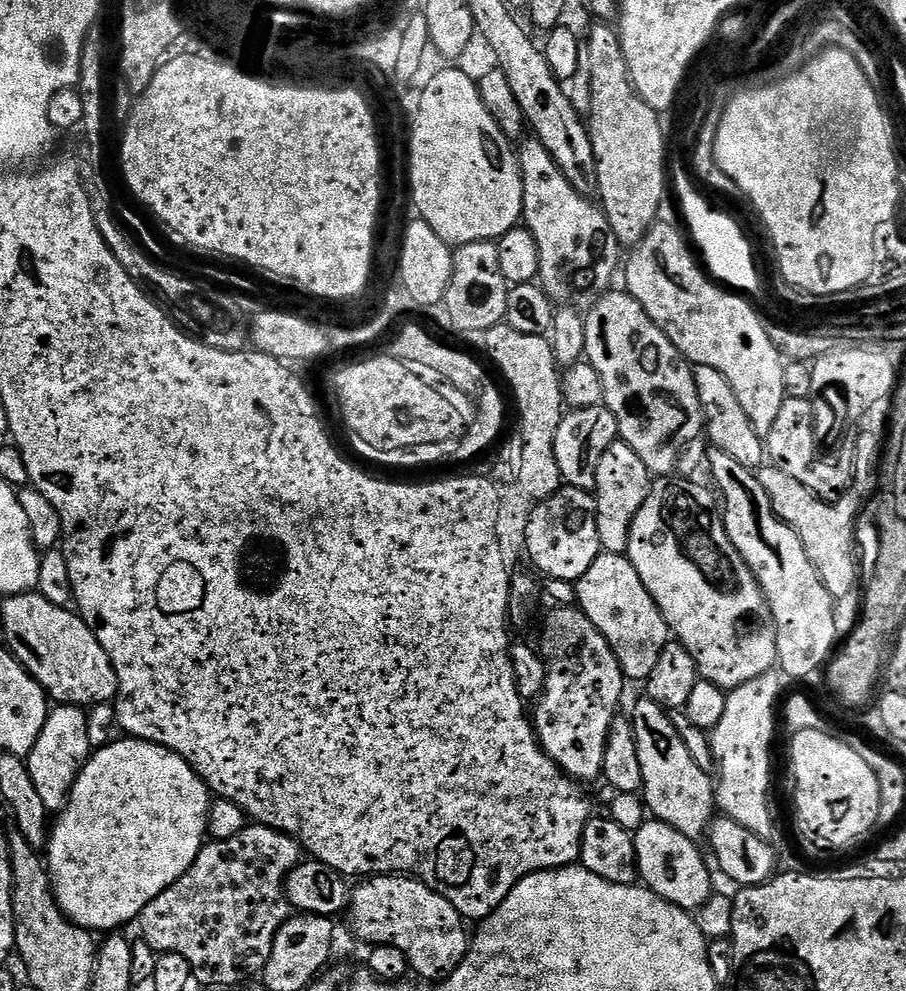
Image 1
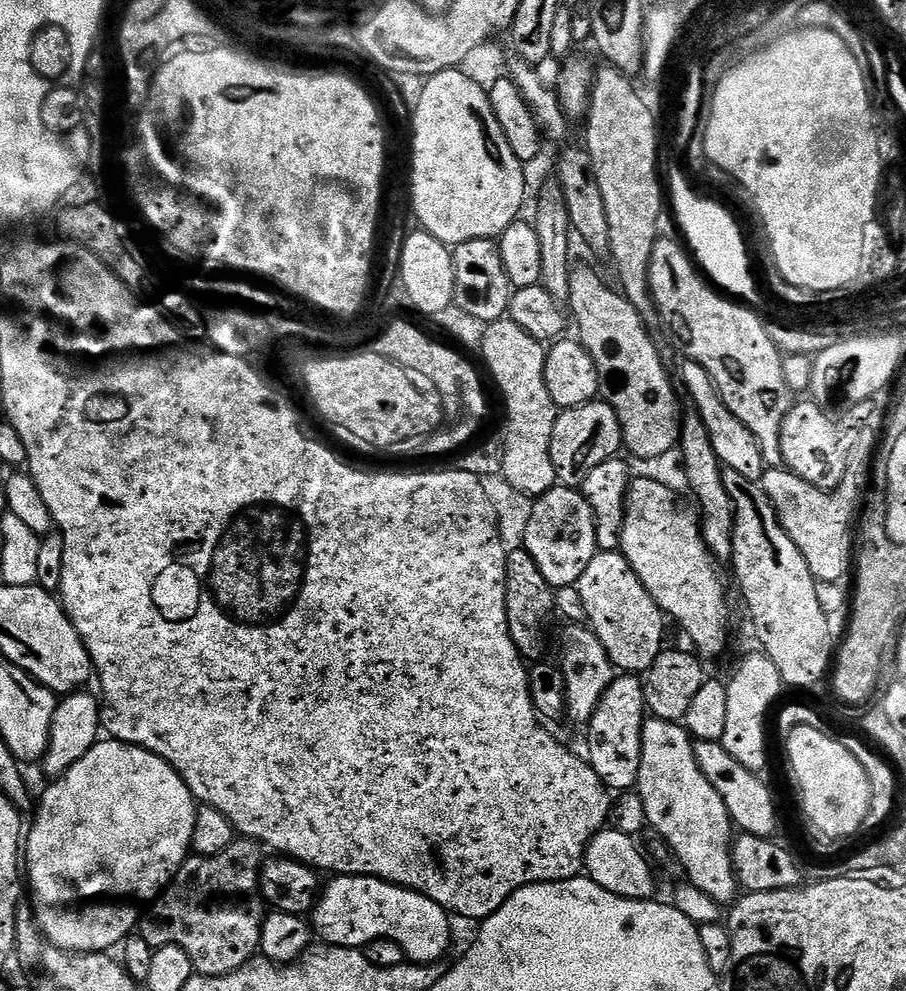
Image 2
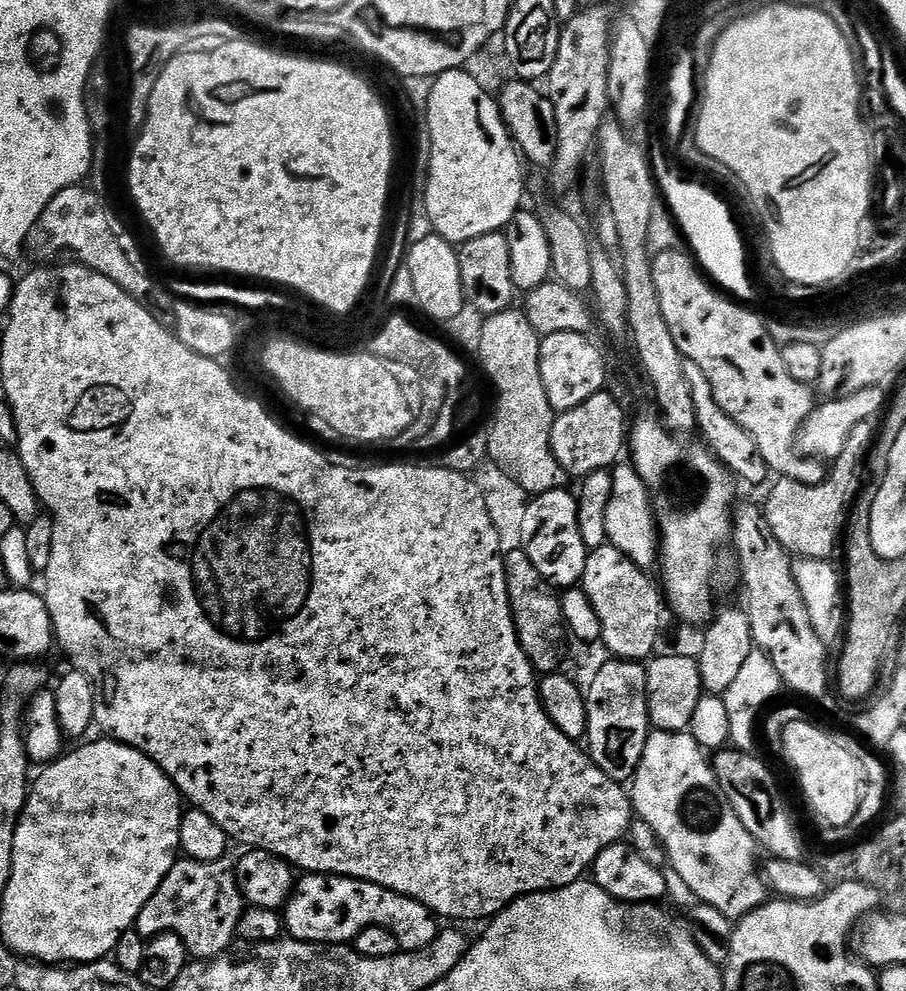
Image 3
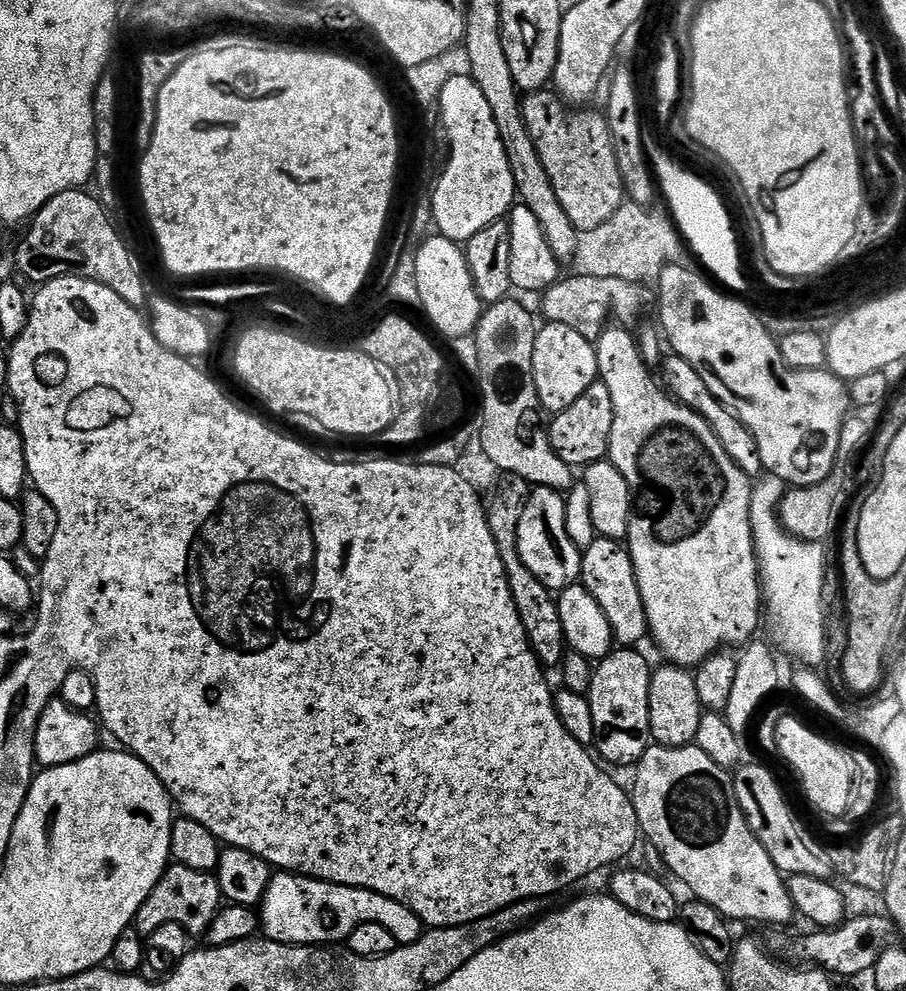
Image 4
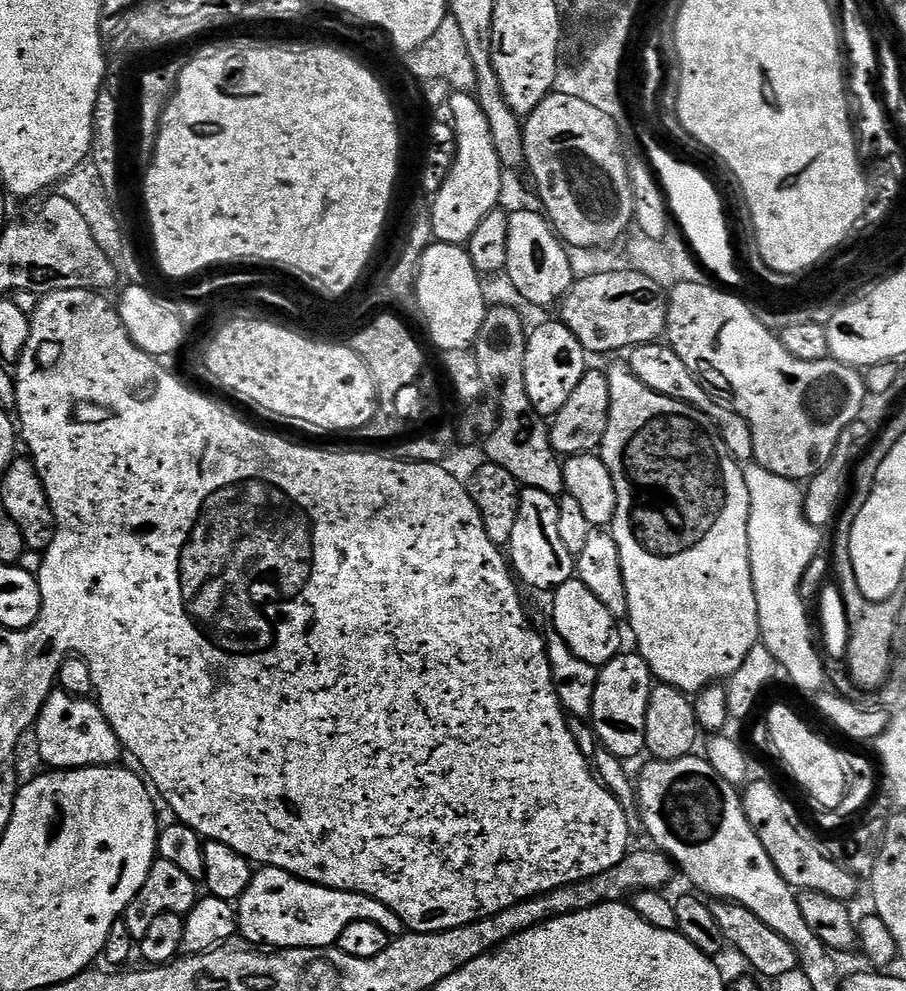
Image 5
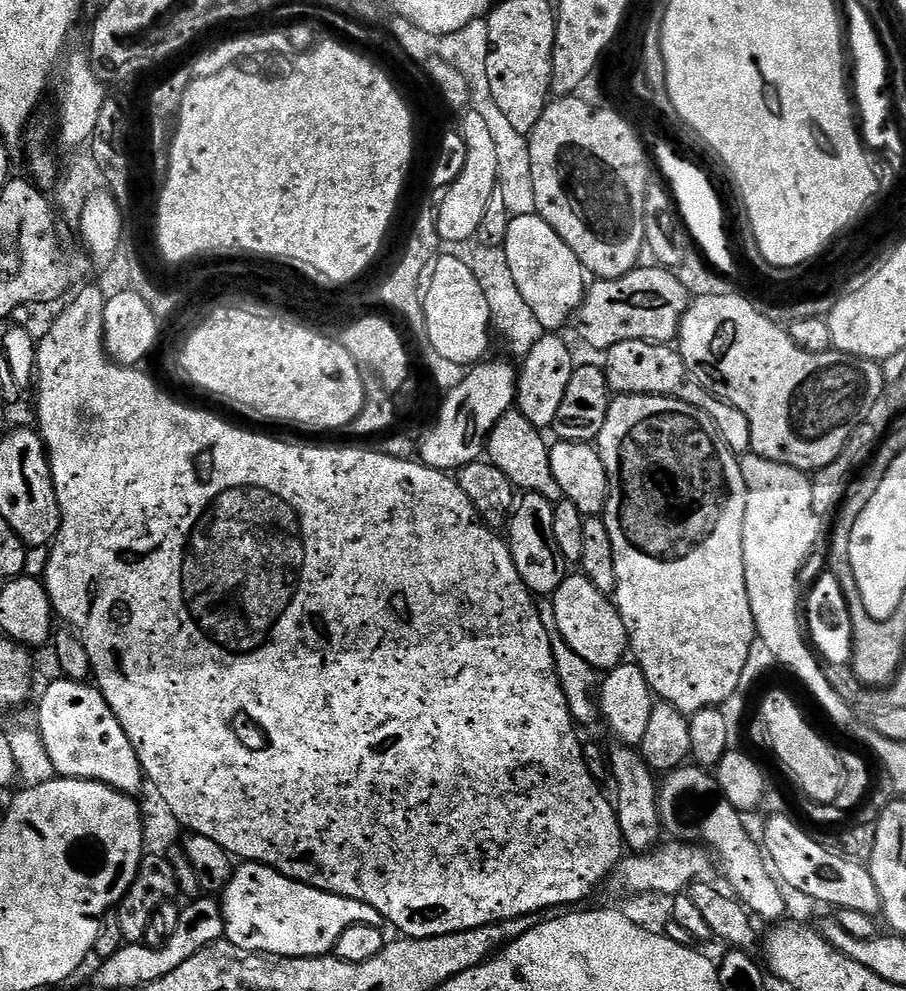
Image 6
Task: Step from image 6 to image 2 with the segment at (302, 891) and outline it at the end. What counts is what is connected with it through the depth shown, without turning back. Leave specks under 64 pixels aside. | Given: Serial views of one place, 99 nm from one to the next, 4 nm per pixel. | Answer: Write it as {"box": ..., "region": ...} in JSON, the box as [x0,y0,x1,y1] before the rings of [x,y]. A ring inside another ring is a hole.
{"box":[310,875,452,964],"region":[[[333,875],[332,880],[323,885],[316,901],[316,907],[310,913],[310,924],[315,935],[325,944],[337,944],[343,948],[363,949],[364,945],[375,940],[398,942],[402,946],[405,957],[413,964],[434,964],[443,961],[448,947],[452,944],[452,924],[449,913],[444,911],[438,902],[429,896],[403,888],[400,884],[391,884],[373,876],[341,876]]]}

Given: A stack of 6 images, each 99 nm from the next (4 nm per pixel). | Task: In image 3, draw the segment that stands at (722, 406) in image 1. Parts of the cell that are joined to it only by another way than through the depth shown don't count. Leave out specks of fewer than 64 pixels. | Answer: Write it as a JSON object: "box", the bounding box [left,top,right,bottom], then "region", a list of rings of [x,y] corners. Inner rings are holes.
{"box":[682,359,770,484],"region":[[[684,359],[682,370],[686,374],[690,394],[694,397],[696,427],[699,435],[704,435],[703,443],[712,449],[716,459],[732,473],[737,481],[745,480],[748,484],[762,483],[767,476],[770,476],[770,469],[768,463],[762,458],[762,453],[758,451],[758,442],[754,442],[754,438],[750,438],[748,431],[738,422],[734,422],[734,418],[730,418],[730,414],[726,414],[722,406],[718,406],[714,398],[714,390],[710,390],[710,381],[706,379],[706,374],[702,374],[701,368],[693,360]]]}

